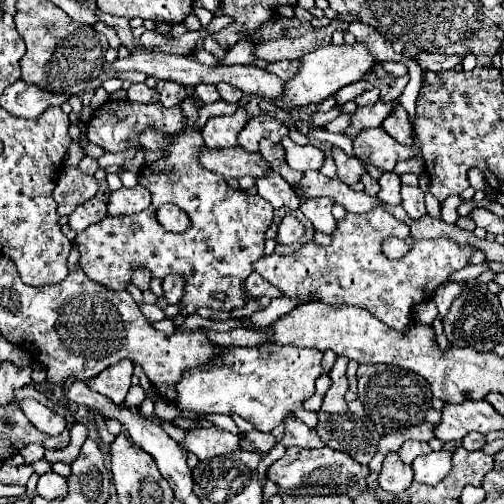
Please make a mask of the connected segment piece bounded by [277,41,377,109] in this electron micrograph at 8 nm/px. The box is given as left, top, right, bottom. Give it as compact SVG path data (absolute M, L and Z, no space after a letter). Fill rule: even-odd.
M355 41L353 45L343 43L343 45L325 45L315 49L313 53L307 53L301 57L301 69L299 75L291 81L285 83L285 93L283 97L277 99L277 107L301 107L309 103L321 103L323 99L335 95L341 87L351 85L355 81L361 81L367 73L373 71L377 59L371 55L369 47L361 41Z

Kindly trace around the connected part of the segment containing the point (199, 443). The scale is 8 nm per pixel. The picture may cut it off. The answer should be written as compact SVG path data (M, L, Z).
M219 427L193 429L181 441L181 447L199 457L199 461L213 459L225 451L239 451L239 437Z

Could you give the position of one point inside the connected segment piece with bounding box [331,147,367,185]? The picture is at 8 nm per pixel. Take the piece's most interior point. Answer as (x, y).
(350, 170)

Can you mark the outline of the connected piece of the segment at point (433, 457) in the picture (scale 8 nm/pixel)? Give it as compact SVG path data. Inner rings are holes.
M431 451L429 455L421 455L413 461L413 471L415 471L415 481L419 483L429 483L429 485L437 485L439 481L443 481L449 471L451 471L451 459L453 459L455 451Z

